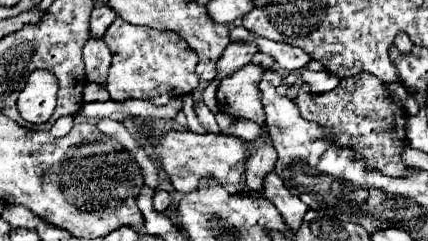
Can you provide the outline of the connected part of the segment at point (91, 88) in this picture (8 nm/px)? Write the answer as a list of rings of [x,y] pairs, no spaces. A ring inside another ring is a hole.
[[[89,82],[83,88],[83,100],[85,102],[105,102],[105,100],[109,100],[109,94],[103,86],[97,86],[97,84]]]

